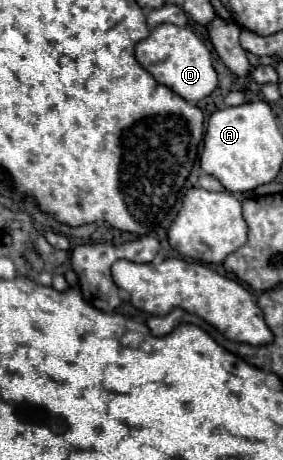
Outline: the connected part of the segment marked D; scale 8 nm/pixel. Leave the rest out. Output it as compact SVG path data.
M175 24L157 26L155 30L151 30L149 38L141 40L135 46L135 56L139 64L145 70L149 70L149 74L153 74L153 78L159 84L171 88L187 102L199 102L217 88L217 72L211 62L211 52L187 26L185 28L179 28Z

